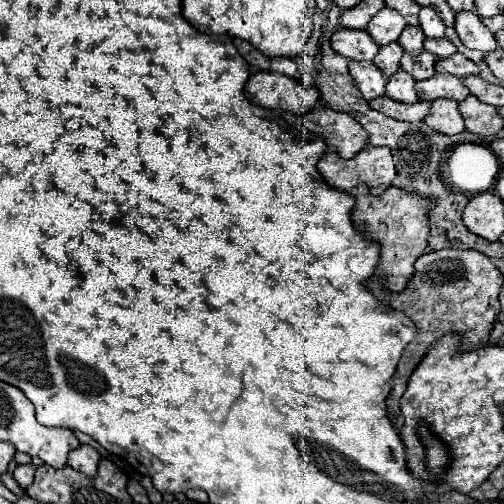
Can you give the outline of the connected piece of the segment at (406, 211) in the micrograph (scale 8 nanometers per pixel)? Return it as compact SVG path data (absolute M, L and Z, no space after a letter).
M358 184L352 188L356 196L354 222L358 228L366 232L370 240L376 240L382 248L382 260L378 266L378 274L386 274L386 288L394 292L402 292L410 278L414 276L414 262L424 254L428 246L430 234L430 208L432 198L420 196L416 192L404 192L404 188L390 186L382 196L372 196L366 184Z

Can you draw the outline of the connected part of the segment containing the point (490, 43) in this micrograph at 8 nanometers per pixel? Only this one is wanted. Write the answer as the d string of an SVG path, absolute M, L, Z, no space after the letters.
M474 10L456 14L454 28L466 48L474 48L480 52L492 52L498 48L494 34L482 24L480 16L476 16Z

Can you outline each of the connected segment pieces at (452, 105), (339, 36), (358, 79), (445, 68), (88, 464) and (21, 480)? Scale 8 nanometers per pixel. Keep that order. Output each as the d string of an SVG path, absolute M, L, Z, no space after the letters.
M434 100L430 114L424 118L424 122L442 134L460 134L464 132L464 118L460 118L458 102L454 100Z
M338 28L332 34L330 44L338 54L350 60L374 60L380 48L372 40L372 36L366 34L366 30L350 30L350 28Z
M350 62L348 70L350 70L356 86L360 88L362 96L368 102L378 96L384 96L388 80L382 72L378 72L378 68L372 62Z
M456 52L448 58L440 58L436 62L436 72L442 72L442 74L452 74L452 76L458 76L458 78L464 78L464 76L470 76L470 74L478 74L480 68L478 64L474 64L472 60L468 60L464 54Z
M80 446L68 454L68 464L86 476L96 476L100 454L92 446Z
M34 464L16 466L16 470L14 470L14 478L16 478L16 482L18 482L24 490L32 484L32 480L34 480L34 470L36 470Z

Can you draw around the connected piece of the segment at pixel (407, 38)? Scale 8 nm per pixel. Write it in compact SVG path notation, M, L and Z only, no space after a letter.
M406 26L404 32L400 34L398 42L400 46L408 52L408 54L420 54L424 48L422 48L422 42L424 42L424 32L420 26Z

